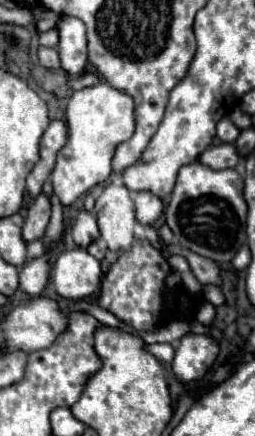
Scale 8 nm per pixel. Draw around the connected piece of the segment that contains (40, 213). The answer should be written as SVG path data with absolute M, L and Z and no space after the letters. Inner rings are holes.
M40 194L34 204L28 208L28 216L22 228L22 236L26 242L32 242L36 238L42 238L46 232L46 226L50 222L50 200L46 194Z

